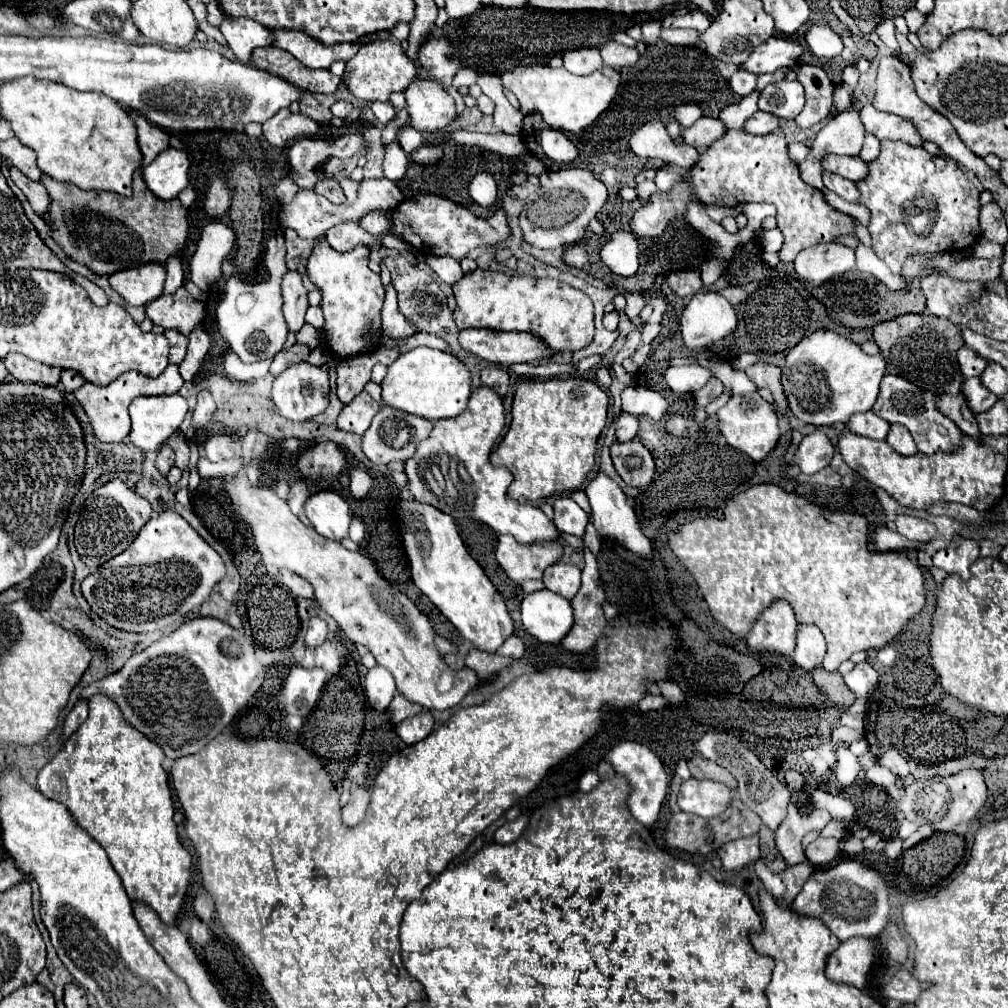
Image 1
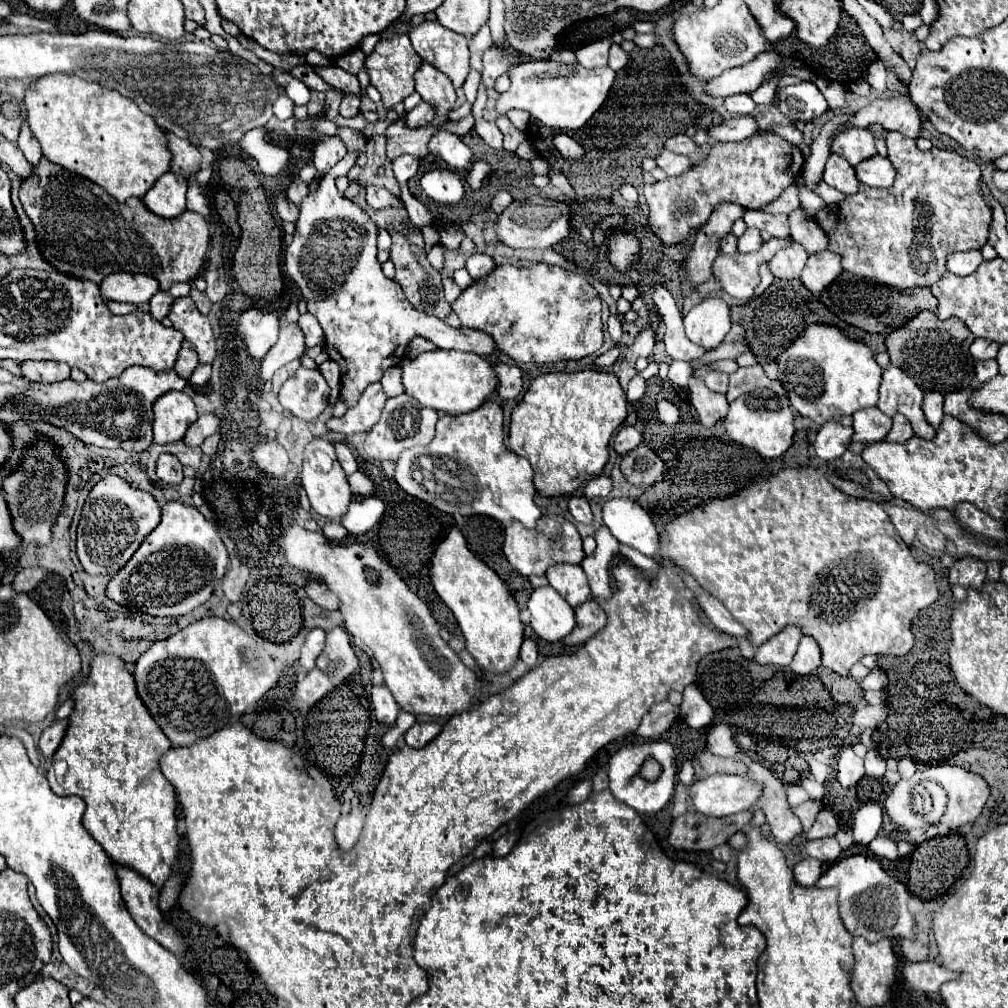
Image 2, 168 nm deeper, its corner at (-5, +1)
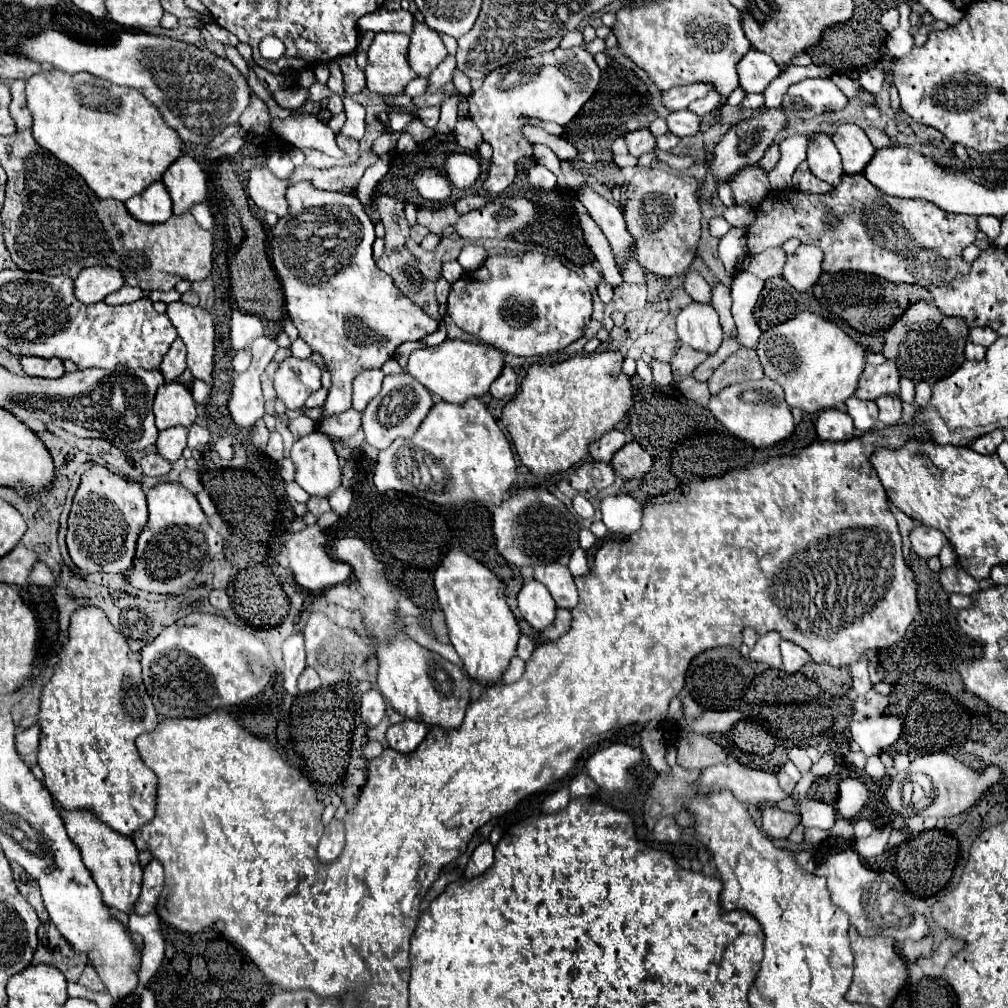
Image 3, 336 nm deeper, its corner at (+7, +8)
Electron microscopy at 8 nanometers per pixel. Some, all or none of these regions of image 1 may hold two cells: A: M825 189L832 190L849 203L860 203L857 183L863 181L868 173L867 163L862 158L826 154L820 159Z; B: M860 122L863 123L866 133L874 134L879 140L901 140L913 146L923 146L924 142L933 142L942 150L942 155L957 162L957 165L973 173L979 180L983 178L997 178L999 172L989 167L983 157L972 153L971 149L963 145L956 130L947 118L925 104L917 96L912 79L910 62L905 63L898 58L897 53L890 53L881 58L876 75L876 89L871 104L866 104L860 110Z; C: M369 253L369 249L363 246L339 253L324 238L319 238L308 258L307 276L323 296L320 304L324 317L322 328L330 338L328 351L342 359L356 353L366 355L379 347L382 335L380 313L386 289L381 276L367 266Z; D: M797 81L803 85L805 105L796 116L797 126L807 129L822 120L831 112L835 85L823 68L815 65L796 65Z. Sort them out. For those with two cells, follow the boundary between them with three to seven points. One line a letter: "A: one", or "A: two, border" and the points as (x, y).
A: two, border (823, 172), (829, 171), (846, 179), (851, 179), (856, 183)
B: two, border (871, 105), (880, 111), (896, 113), (907, 118), (915, 126), (915, 130), (926, 140)
C: one
D: one

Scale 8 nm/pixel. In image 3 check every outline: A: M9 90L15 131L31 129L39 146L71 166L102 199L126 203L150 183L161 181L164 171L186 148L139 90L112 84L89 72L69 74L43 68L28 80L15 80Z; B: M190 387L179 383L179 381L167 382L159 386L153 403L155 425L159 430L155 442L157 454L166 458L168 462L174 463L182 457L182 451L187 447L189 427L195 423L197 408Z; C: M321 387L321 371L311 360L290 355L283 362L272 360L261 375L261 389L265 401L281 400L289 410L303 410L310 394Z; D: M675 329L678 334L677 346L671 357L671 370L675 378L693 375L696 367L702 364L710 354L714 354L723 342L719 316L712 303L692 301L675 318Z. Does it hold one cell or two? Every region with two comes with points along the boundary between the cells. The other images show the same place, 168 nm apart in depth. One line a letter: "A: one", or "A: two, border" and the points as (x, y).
A: two, border (25, 81), (24, 94), (26, 106), (31, 115), (31, 128)
B: two, border (188, 427), (176, 425), (159, 431)
C: two, border (279, 363), (272, 376), (275, 397)
D: two, border (679, 342), (681, 341), (709, 354)

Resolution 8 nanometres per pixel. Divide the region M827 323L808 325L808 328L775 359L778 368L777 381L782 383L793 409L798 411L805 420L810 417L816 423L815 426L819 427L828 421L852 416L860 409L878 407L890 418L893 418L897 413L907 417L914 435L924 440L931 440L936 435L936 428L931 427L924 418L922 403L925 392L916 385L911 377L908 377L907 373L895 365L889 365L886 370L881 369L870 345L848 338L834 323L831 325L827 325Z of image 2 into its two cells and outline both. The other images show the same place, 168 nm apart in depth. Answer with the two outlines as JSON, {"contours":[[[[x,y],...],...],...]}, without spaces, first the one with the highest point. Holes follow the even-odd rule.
{"contours":[[[[834,323],[827,325],[810,324],[808,328],[796,338],[788,348],[783,351],[775,363],[778,368],[778,380],[782,383],[790,404],[798,411],[802,418],[808,417],[819,427],[823,423],[833,420],[841,420],[860,409],[875,407],[879,399],[879,388],[882,380],[883,369],[875,359],[870,345],[848,338]]],[[[889,365],[883,370],[879,388],[879,399],[875,405],[888,417],[897,413],[907,417],[914,435],[924,440],[931,440],[936,435],[936,428],[931,427],[924,418],[922,403],[925,392],[908,377],[902,369]]]]}

